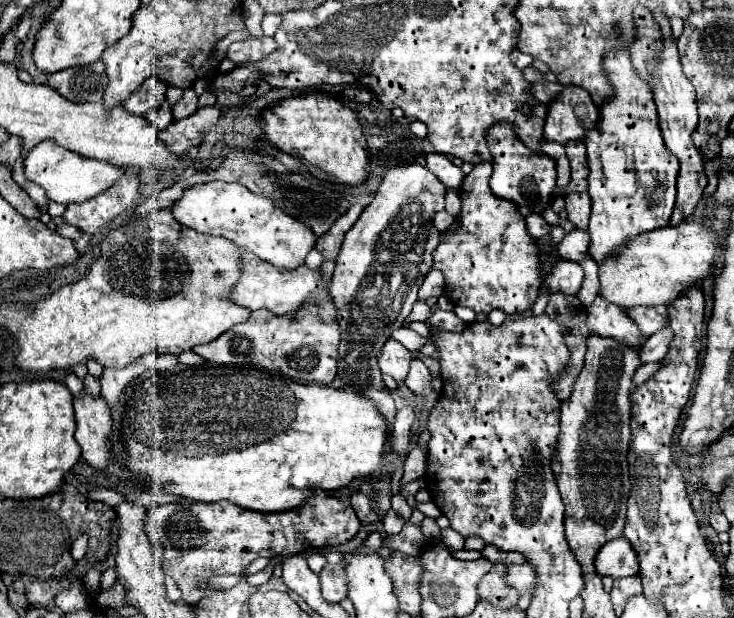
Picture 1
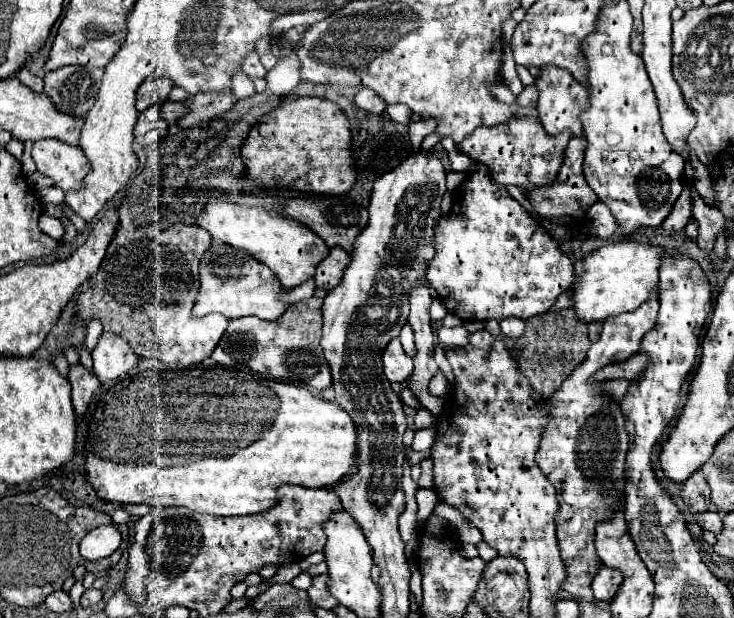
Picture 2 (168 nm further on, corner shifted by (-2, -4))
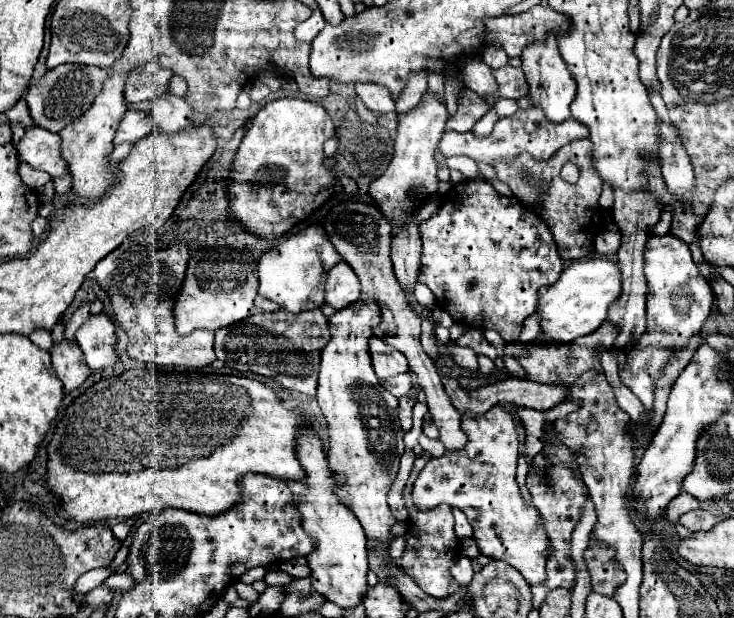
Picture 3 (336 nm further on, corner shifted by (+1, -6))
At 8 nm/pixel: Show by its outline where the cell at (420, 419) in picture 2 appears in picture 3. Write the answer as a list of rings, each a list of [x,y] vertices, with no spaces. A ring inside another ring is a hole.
[[[400,397],[400,427],[404,427],[404,431],[410,431],[410,427],[412,427],[414,403],[416,403],[414,397]]]

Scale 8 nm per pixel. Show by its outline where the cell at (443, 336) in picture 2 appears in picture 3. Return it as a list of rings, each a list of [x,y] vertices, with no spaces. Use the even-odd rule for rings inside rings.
[[[450,341],[448,347],[452,349],[452,359],[460,369],[468,373],[478,373],[478,357],[470,347],[460,347],[454,341]]]

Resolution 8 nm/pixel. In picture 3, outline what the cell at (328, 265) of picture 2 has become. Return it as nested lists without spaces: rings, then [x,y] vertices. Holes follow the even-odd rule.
[[[340,261],[328,271],[326,279],[326,303],[334,309],[344,309],[352,301],[360,299],[360,281],[346,261]]]

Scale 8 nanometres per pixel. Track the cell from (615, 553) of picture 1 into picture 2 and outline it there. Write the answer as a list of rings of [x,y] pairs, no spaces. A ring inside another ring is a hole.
[[[603,565],[597,571],[597,575],[593,577],[593,585],[591,585],[595,599],[599,599],[599,601],[611,601],[621,583],[623,583],[623,575],[619,575],[619,571],[613,571],[611,567]]]

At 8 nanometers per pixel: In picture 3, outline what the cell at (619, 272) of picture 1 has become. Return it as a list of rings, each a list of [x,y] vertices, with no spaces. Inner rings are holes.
[[[582,259],[574,261],[562,271],[556,285],[540,289],[540,327],[546,339],[556,343],[572,343],[576,337],[588,335],[606,319],[608,305],[620,297],[620,267],[610,259]]]

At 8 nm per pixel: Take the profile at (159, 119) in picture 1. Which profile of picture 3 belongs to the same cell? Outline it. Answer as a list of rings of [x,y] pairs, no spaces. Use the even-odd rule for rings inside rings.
[[[126,111],[118,123],[114,143],[136,143],[154,129],[152,119],[144,111]]]

